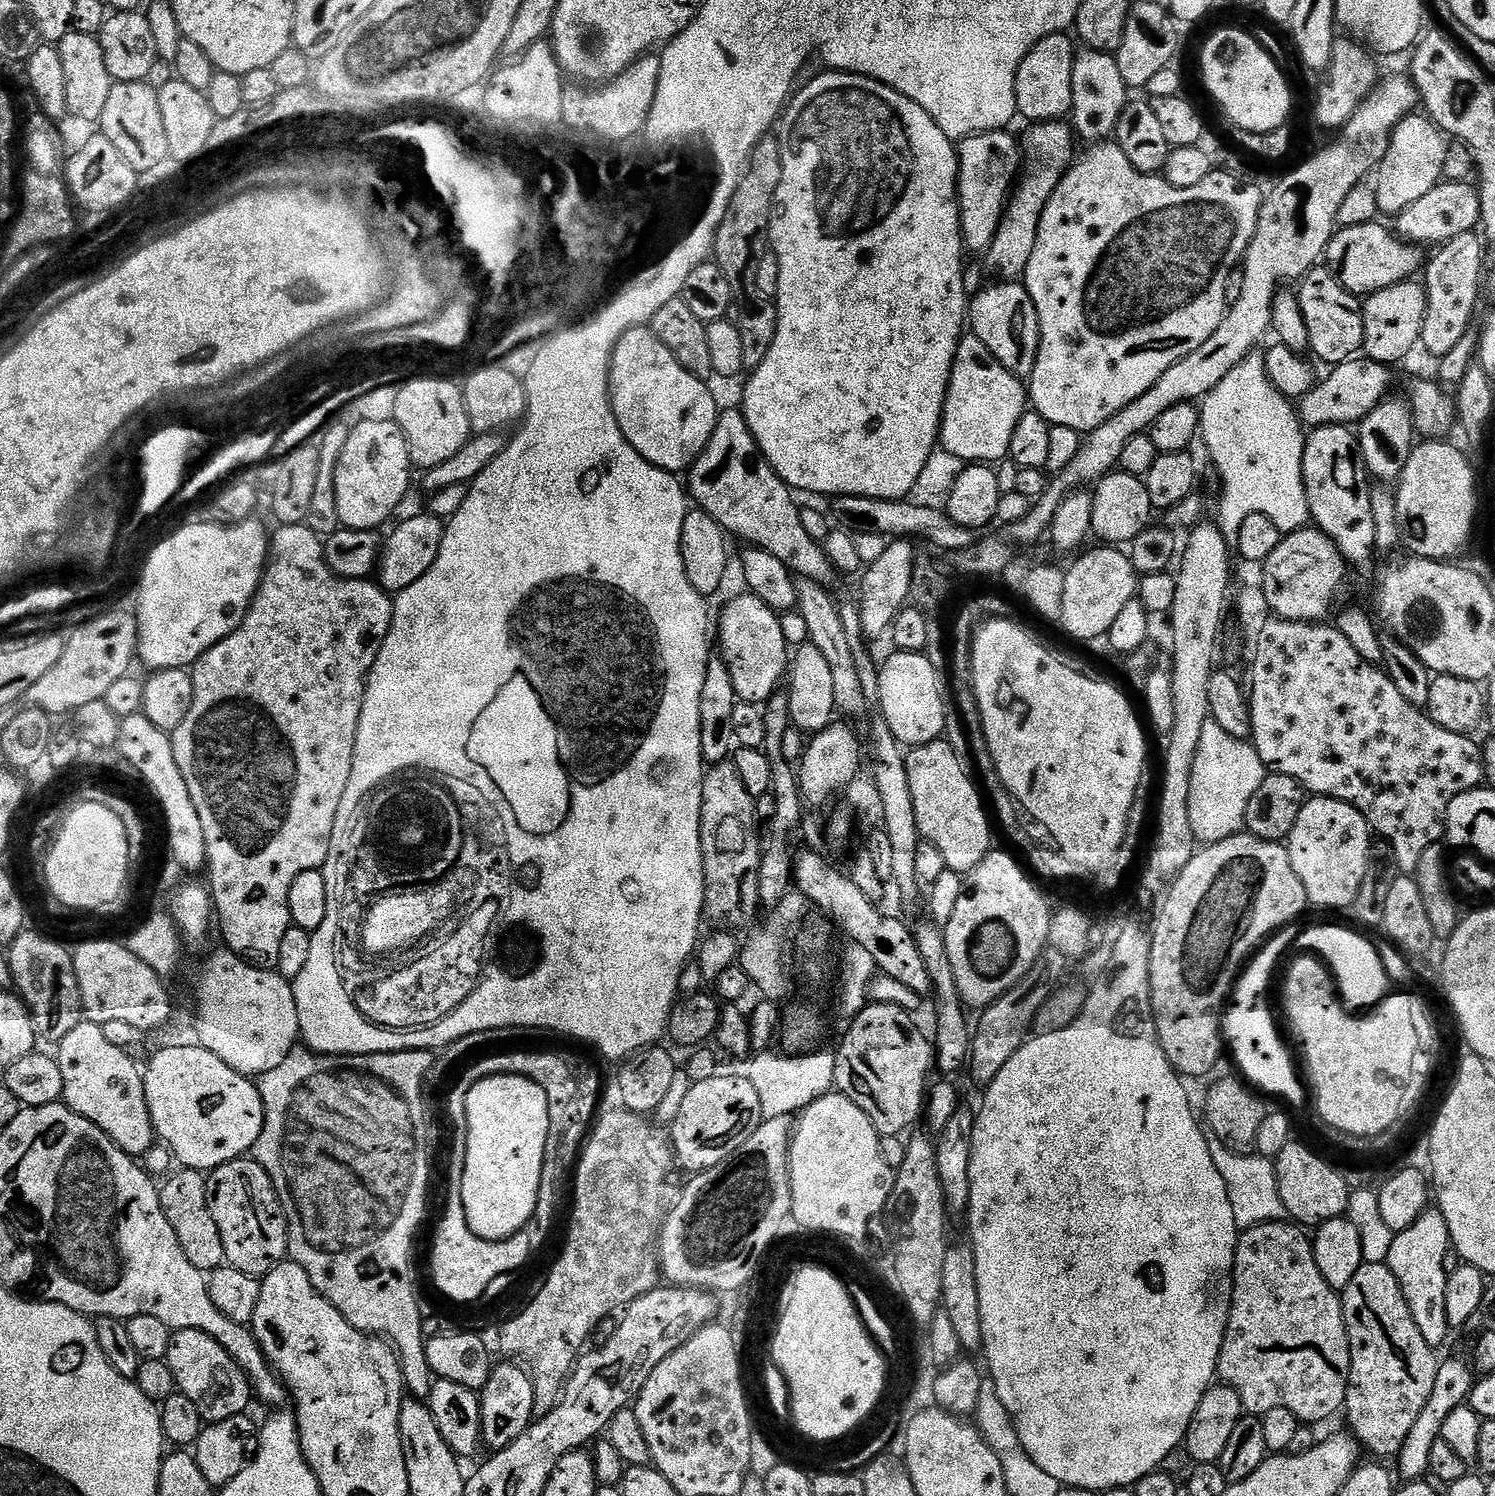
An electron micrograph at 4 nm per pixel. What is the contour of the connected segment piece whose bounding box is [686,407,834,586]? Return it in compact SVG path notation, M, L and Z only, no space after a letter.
M739 407L728 408L725 412L723 409L717 415L714 434L687 476L686 488L691 499L712 515L724 527L725 533L745 540L745 545L774 554L774 558L788 567L789 573L831 585L832 561L824 552L821 541L806 534L800 517L801 505L796 504L793 489L760 453L758 442Z

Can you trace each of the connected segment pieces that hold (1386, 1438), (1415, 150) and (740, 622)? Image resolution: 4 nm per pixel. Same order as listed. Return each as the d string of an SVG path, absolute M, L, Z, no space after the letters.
M1364 1263L1354 1276L1354 1282L1342 1290L1342 1303L1350 1342L1350 1378L1343 1411L1348 1412L1351 1435L1356 1437L1365 1453L1373 1452L1376 1455L1373 1457L1399 1457L1406 1438L1410 1438L1410 1430L1414 1430L1414 1422L1418 1422L1418 1416L1434 1390L1440 1369L1437 1353L1428 1345L1426 1338L1422 1338L1422 1330L1418 1330L1414 1314L1410 1314L1410 1306L1402 1294L1398 1278L1394 1278L1387 1263Z
M1413 114L1398 122L1374 179L1378 206L1385 217L1399 216L1406 206L1418 202L1418 198L1430 194L1430 190L1442 183L1449 143L1445 129L1438 127L1427 115Z
M751 594L736 596L724 608L720 616L720 652L726 662L730 676L734 678L734 690L737 697L746 703L763 705L781 687L780 679L785 679L790 668L790 645L782 638L780 616L762 598Z

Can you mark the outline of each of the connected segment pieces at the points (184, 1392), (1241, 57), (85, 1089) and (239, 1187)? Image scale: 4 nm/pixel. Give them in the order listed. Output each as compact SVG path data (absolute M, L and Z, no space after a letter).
M197 1329L177 1331L172 1337L172 1345L168 1351L166 1363L176 1379L176 1387L179 1395L190 1398L198 1410L201 1421L208 1424L221 1424L235 1416L243 1416L249 1410L248 1403L253 1403L252 1387L248 1384L248 1379L244 1376L244 1371L237 1366L232 1358L226 1354L226 1350L221 1344L214 1342L212 1338Z
M1240 28L1218 29L1217 32L1205 42L1204 49L1200 52L1200 72L1204 75L1204 84L1208 87L1209 94L1220 103L1221 110L1233 120L1233 125L1235 125L1236 128L1245 128L1251 132L1273 132L1274 130L1285 127L1285 125L1289 123L1288 115L1292 112L1292 92L1288 89L1288 80L1284 77L1283 70L1276 65L1275 58L1272 57L1271 54L1268 53L1250 33L1243 32Z
M81 1022L66 1034L66 1038L58 1041L58 1059L62 1070L62 1086L64 1087L63 1103L68 1105L79 1116L84 1116L94 1126L98 1126L110 1139L123 1150L127 1156L143 1158L153 1147L157 1139L156 1129L152 1127L150 1110L144 1093L144 1078L141 1065L136 1065L127 1055L125 1049L114 1046L110 1038L106 1038L103 1027L96 1022Z
M241 1158L232 1160L229 1164L223 1164L220 1168L212 1169L207 1177L208 1181L208 1205L210 1206L210 1214L214 1214L214 1223L218 1226L218 1234L222 1234L222 1246L226 1250L226 1264L229 1268L237 1268L242 1270L242 1274L263 1278L268 1273L273 1272L278 1265L285 1263L289 1259L288 1254L288 1220L284 1217L284 1207L280 1204L278 1194L274 1190L274 1186L270 1182L270 1174L266 1174L266 1170L262 1170L262 1166L254 1158Z

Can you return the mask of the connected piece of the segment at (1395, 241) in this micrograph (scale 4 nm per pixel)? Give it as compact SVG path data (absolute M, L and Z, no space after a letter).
M1380 222L1340 228L1328 244L1327 267L1336 273L1342 286L1346 286L1346 290L1357 298L1373 296L1378 290L1386 290L1386 286L1413 279L1425 263L1426 256L1420 253L1423 251L1417 245L1388 228L1383 228Z

